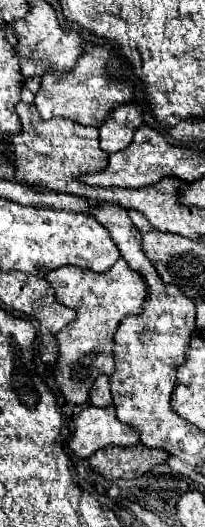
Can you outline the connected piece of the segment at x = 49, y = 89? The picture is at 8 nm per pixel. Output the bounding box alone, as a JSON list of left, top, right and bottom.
[36,44,134,126]

